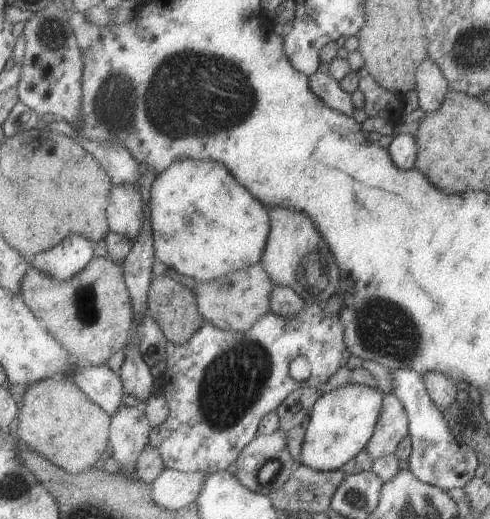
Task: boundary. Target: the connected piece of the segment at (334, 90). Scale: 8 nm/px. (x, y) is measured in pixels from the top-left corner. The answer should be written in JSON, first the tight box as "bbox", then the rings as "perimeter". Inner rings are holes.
{"bbox":[307,72,357,116],"perimeter":[[[319,72],[308,75],[307,85],[309,85],[311,93],[317,99],[321,99],[327,107],[331,107],[331,109],[335,109],[335,111],[347,116],[352,115],[357,110],[351,102],[351,94],[343,91],[339,83],[329,74]]]}

